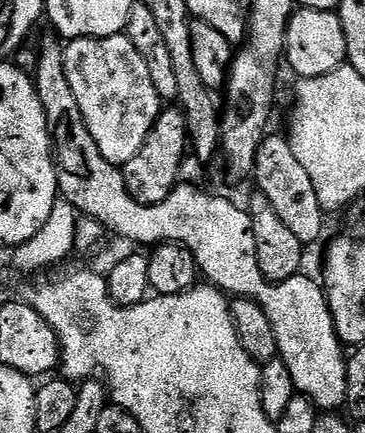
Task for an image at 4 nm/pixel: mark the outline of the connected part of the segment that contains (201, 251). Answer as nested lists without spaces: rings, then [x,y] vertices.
[[[56,38],[45,39],[39,43],[41,56],[39,69],[35,76],[37,92],[45,106],[47,121],[49,122],[49,137],[53,140],[53,158],[57,165],[57,185],[63,199],[76,207],[81,215],[95,217],[95,221],[102,223],[110,232],[122,235],[133,243],[181,243],[195,257],[200,274],[205,275],[212,286],[242,299],[256,299],[257,304],[267,313],[271,321],[271,329],[275,329],[278,356],[287,369],[291,369],[291,381],[296,394],[306,395],[314,405],[325,413],[333,413],[344,408],[347,403],[347,362],[346,352],[343,350],[341,339],[335,329],[333,314],[329,308],[329,299],[325,295],[325,288],[320,282],[308,279],[305,273],[291,277],[282,283],[271,283],[263,277],[259,269],[259,261],[255,253],[255,233],[253,232],[253,216],[244,206],[236,207],[229,199],[216,199],[197,187],[192,187],[186,181],[178,182],[173,194],[159,205],[143,205],[136,203],[129,195],[125,184],[122,168],[114,163],[108,163],[99,153],[99,145],[95,145],[95,137],[87,129],[83,121],[83,113],[79,113],[79,101],[75,101],[75,93],[71,93],[71,84],[67,82],[65,68],[65,48]]]

